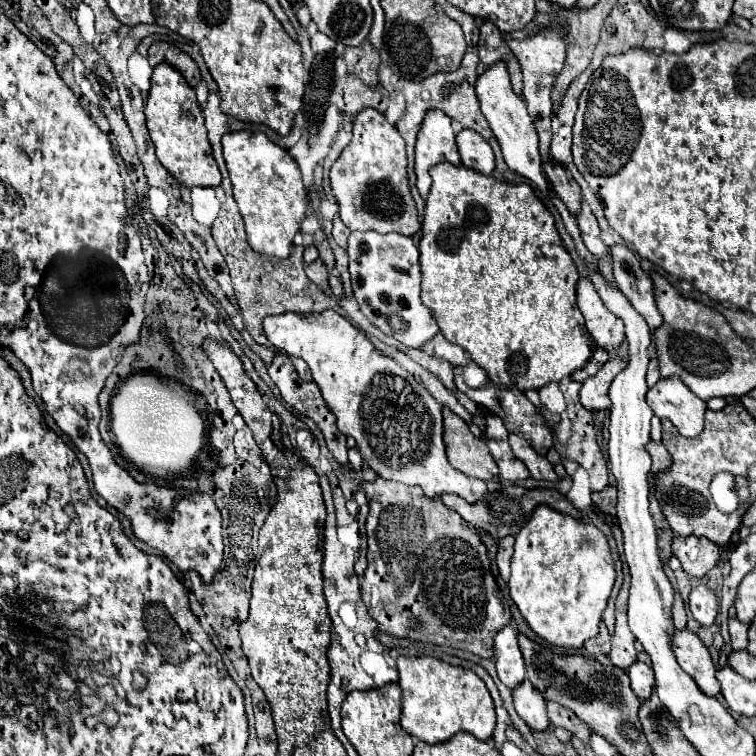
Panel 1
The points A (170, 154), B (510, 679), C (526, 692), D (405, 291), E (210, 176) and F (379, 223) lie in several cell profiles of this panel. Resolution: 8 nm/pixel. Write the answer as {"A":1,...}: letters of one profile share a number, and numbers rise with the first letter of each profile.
{"A":1,"B":2,"C":3,"D":4,"E":1,"F":5}

